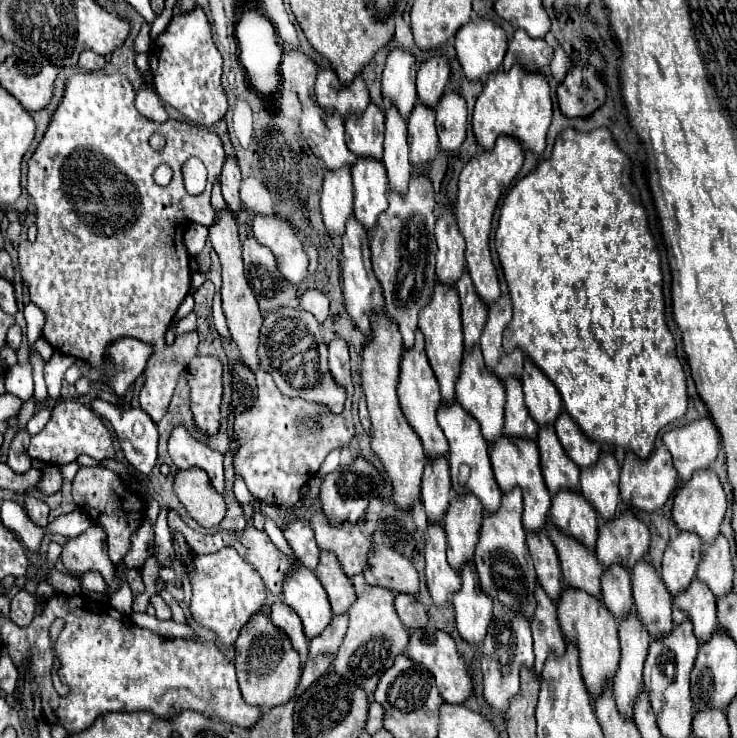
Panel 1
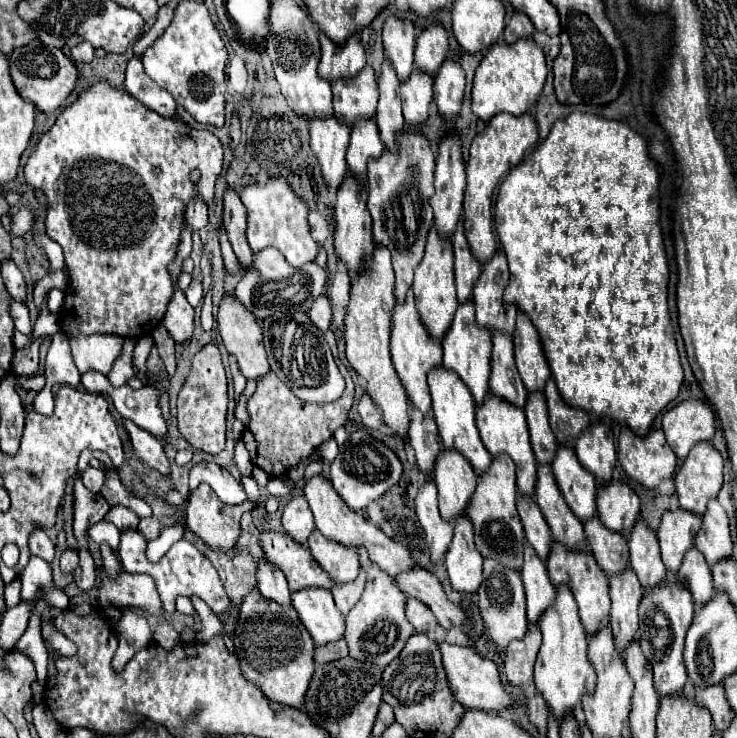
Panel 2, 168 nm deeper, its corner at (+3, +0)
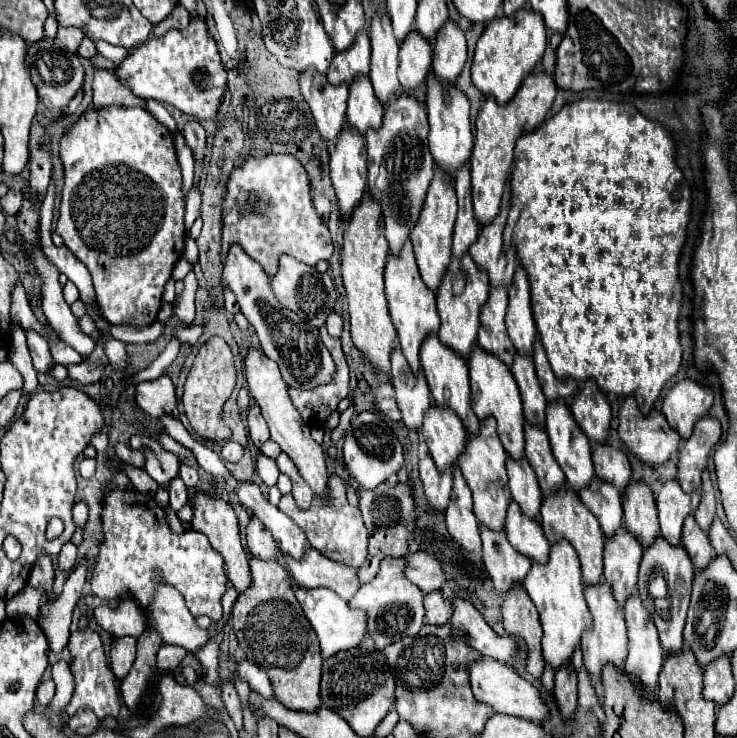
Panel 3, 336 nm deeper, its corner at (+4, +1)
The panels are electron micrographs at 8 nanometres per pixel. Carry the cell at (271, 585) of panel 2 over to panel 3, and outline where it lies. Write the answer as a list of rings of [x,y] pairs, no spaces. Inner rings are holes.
[[[250,516],[250,520],[248,520],[246,542],[248,542],[248,550],[250,550],[252,556],[256,556],[256,558],[276,558],[274,538],[256,516]]]

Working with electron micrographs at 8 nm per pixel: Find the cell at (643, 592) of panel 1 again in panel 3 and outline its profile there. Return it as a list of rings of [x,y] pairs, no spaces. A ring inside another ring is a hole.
[[[630,480],[628,490],[622,494],[624,508],[624,526],[638,538],[646,548],[660,534],[658,514],[656,514],[656,496],[652,488],[644,482]]]

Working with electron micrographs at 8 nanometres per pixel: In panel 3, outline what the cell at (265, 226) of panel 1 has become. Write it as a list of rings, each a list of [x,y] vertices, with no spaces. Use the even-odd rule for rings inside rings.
[[[292,154],[250,156],[240,168],[234,168],[228,176],[222,200],[222,224],[220,262],[226,262],[232,244],[240,244],[268,276],[276,274],[278,258],[282,254],[290,254],[308,266],[316,266],[334,252],[330,230],[312,204],[308,174]]]

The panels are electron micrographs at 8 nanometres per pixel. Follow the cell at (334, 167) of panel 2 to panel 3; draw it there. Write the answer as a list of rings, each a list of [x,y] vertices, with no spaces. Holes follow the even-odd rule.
[[[308,68],[300,74],[300,90],[312,110],[320,136],[326,140],[328,148],[332,150],[336,136],[346,124],[348,84],[342,82],[334,86],[328,82],[324,74],[316,72],[314,68]]]

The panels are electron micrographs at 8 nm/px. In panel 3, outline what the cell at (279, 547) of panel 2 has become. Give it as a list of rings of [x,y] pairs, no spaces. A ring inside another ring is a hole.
[[[314,548],[308,550],[304,562],[292,562],[292,558],[286,558],[286,562],[292,578],[302,588],[330,588],[344,600],[350,600],[360,588],[358,570],[334,562]]]

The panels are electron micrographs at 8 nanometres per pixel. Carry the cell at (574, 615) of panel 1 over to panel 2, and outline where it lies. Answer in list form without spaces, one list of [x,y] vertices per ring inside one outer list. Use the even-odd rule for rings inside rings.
[[[551,547],[547,571],[553,587],[565,585],[569,587],[569,591],[573,591],[583,629],[587,631],[589,637],[597,635],[597,631],[601,631],[609,623],[611,599],[609,599],[609,581],[605,579],[605,573],[597,569],[597,563],[593,563],[593,555],[589,555],[589,551],[585,551],[585,555],[573,555],[571,551],[561,551],[561,547]]]

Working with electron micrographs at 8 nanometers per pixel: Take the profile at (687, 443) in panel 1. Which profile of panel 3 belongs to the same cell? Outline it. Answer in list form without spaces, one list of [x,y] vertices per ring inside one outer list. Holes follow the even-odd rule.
[[[684,378],[676,382],[662,402],[662,412],[672,428],[678,430],[682,440],[692,434],[696,418],[704,416],[712,406],[714,392],[696,380]]]

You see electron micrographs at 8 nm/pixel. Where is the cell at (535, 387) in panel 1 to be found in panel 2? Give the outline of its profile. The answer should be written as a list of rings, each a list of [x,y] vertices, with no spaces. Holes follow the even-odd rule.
[[[517,313],[517,329],[515,329],[513,343],[515,343],[517,369],[519,369],[519,375],[527,387],[527,391],[529,393],[545,391],[551,371],[549,371],[549,365],[541,351],[539,335],[537,335],[535,327],[521,313]]]

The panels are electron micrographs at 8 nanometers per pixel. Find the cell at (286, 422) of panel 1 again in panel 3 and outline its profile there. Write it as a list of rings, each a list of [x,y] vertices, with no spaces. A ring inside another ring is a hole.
[[[324,326],[318,330],[320,330],[320,338],[322,338],[324,346],[330,350],[330,354],[334,358],[336,372],[328,384],[320,384],[312,390],[294,390],[294,388],[288,390],[290,400],[294,402],[296,410],[302,414],[304,422],[312,428],[324,428],[326,418],[338,408],[340,396],[348,396],[348,392],[350,392],[348,364],[346,364],[346,356],[342,352],[340,340],[330,338]]]

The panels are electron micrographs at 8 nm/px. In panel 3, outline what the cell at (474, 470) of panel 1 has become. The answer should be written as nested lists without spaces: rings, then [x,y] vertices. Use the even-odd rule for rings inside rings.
[[[428,334],[428,338],[424,338],[424,342],[420,346],[420,362],[422,362],[424,376],[428,380],[430,392],[434,396],[434,402],[440,406],[452,408],[464,422],[464,428],[474,434],[478,430],[478,418],[476,418],[476,414],[472,410],[472,402],[470,402],[470,382],[468,382],[466,360],[460,358],[460,354],[456,354],[454,350],[448,350],[448,346],[442,346],[442,342],[440,342],[440,338],[436,338],[436,334]]]

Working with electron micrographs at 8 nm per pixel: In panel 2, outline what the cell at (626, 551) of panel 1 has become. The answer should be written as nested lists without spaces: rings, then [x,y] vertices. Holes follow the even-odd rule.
[[[611,481],[609,487],[599,487],[597,515],[609,531],[629,537],[631,529],[639,521],[639,513],[639,497],[629,485]]]

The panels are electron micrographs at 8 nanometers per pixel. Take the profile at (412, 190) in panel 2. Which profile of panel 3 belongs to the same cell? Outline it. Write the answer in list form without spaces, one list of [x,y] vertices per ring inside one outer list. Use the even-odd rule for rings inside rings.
[[[404,92],[384,108],[384,120],[378,130],[364,134],[368,148],[368,190],[382,204],[386,238],[394,254],[400,252],[402,244],[410,236],[414,220],[418,218],[424,202],[424,192],[432,180],[434,160],[428,150],[428,122],[426,108],[414,98],[412,92]]]

